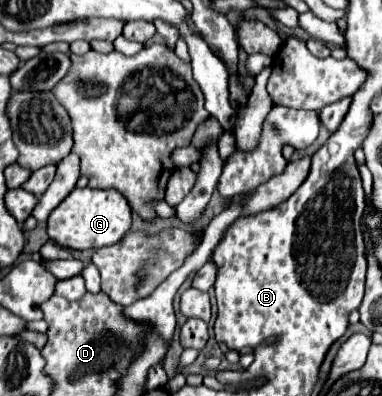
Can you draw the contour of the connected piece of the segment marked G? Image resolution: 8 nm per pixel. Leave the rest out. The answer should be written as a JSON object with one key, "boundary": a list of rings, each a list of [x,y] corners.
{"boundary":[[[74,189],[48,217],[48,237],[66,249],[98,249],[124,237],[132,225],[132,209],[114,189]]]}

